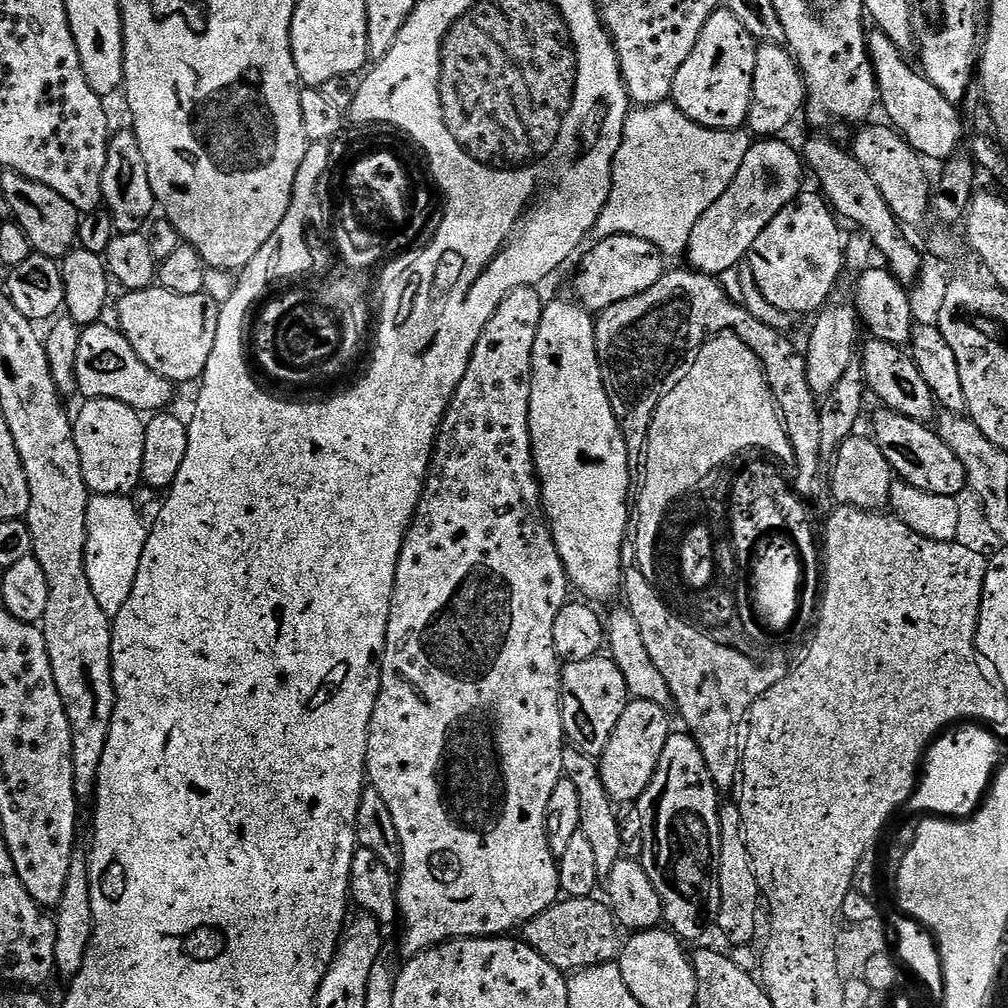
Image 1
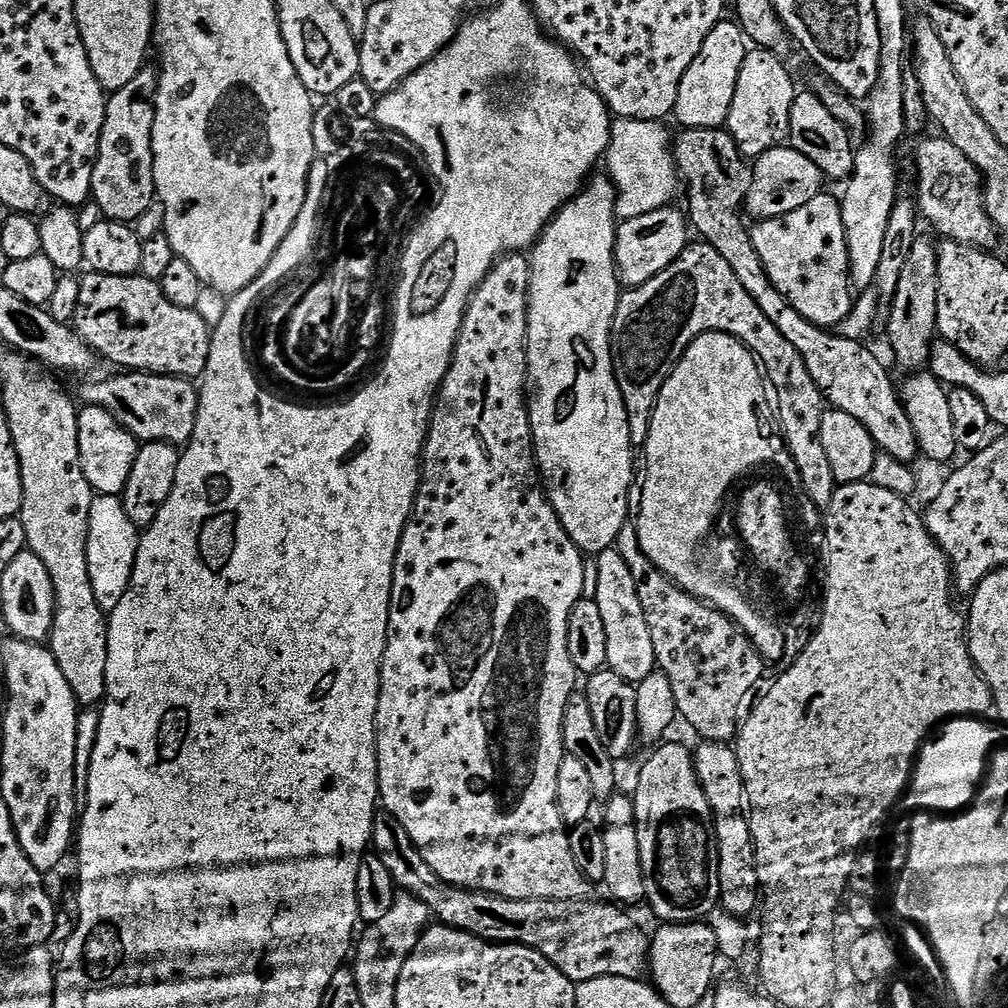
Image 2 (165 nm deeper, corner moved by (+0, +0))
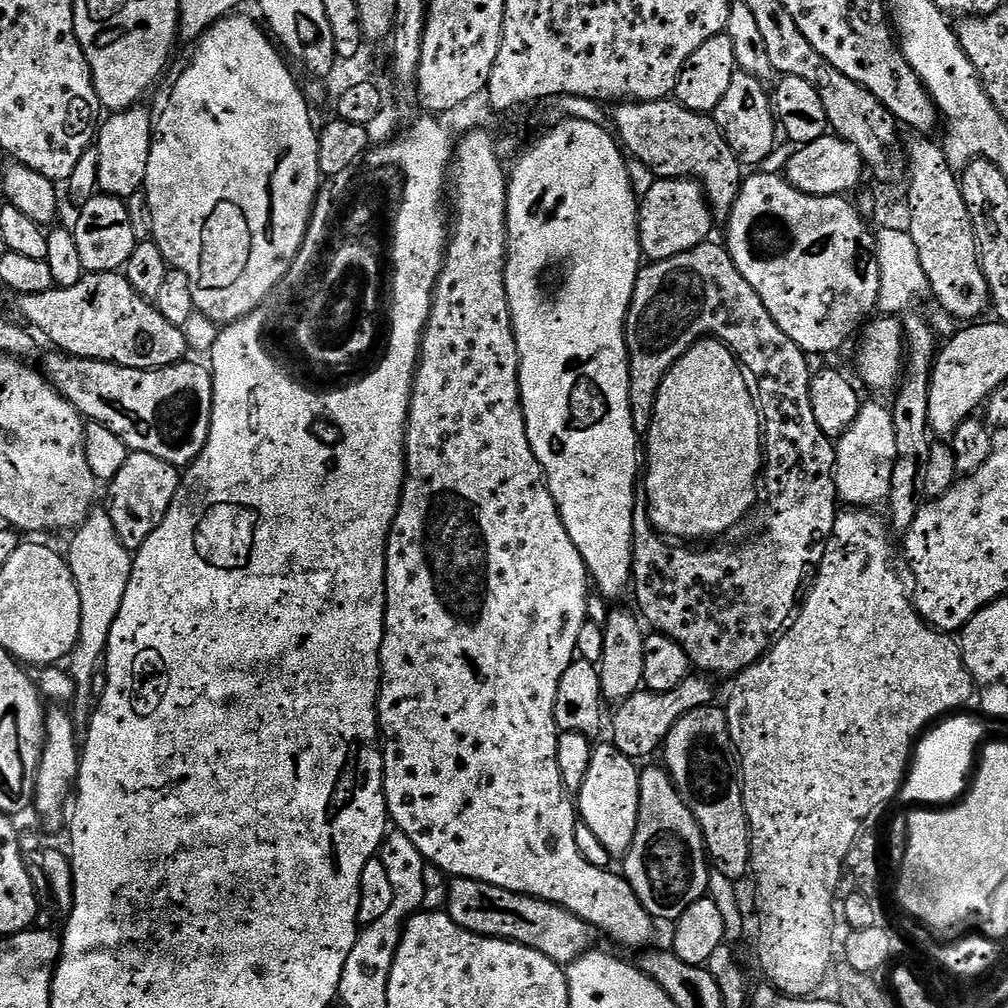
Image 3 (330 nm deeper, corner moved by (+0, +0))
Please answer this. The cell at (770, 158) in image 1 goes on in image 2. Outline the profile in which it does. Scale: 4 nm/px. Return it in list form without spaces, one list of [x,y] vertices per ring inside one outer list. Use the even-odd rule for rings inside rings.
[[[791,146],[766,150],[766,154],[755,157],[751,170],[752,181],[746,201],[746,212],[749,217],[752,215],[753,221],[756,222],[790,214],[794,210],[806,206],[806,202],[814,202],[814,198],[818,198],[825,191],[826,177],[822,174],[822,170],[818,170],[818,166],[814,166],[814,162],[810,162],[810,158],[806,158],[806,154],[798,154],[798,150],[794,150]]]

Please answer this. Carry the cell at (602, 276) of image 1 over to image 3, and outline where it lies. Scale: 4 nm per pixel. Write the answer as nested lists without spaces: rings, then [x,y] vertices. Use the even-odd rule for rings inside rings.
[[[660,178],[639,201],[640,250],[649,261],[674,258],[705,243],[712,232],[714,213],[708,206],[704,189],[691,178]]]

